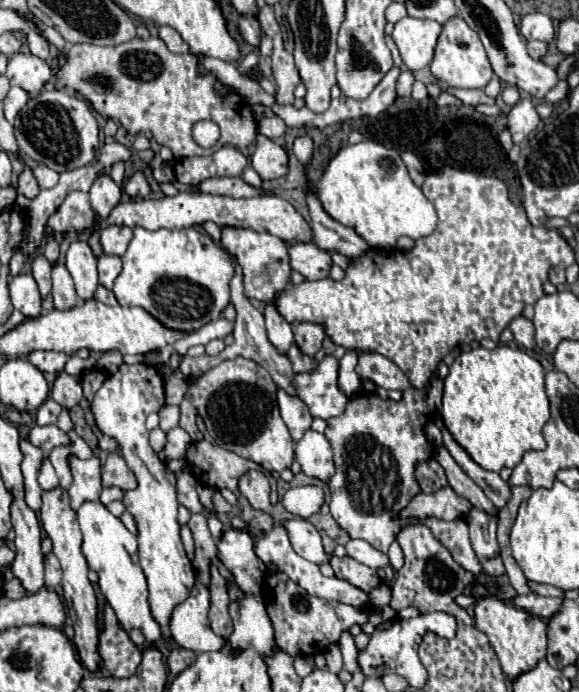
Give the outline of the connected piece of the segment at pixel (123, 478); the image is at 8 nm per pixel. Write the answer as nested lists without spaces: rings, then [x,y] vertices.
[[[108,453],[106,463],[102,465],[102,487],[120,487],[120,489],[134,489],[136,479],[128,471],[126,461],[118,453]]]

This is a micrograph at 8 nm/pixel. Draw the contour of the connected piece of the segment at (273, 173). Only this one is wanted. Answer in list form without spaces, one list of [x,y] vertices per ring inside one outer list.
[[[258,133],[258,145],[252,155],[252,167],[262,181],[284,177],[288,171],[288,155],[282,145]]]

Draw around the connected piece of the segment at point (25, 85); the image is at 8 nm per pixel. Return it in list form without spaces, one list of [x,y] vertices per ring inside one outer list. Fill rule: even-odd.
[[[22,51],[22,53],[16,53],[8,59],[6,77],[8,77],[10,85],[22,87],[24,91],[28,91],[28,95],[34,97],[50,81],[52,71],[46,61]]]

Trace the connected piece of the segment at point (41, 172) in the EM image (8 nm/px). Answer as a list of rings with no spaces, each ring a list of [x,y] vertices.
[[[34,165],[32,173],[34,173],[40,189],[50,189],[50,187],[54,187],[58,183],[58,173],[48,169],[46,165]]]

